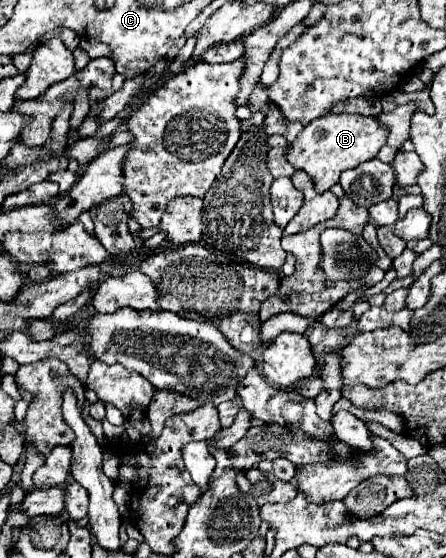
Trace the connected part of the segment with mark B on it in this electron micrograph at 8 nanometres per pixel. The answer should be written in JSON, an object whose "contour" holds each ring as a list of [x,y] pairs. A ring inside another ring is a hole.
{"contour":[[[331,113],[315,119],[299,133],[299,137],[291,143],[291,149],[287,151],[287,159],[295,169],[307,171],[315,181],[315,189],[323,193],[335,183],[339,183],[341,171],[353,169],[369,159],[375,159],[379,149],[387,143],[387,135],[389,129],[377,117],[355,113]]]}

